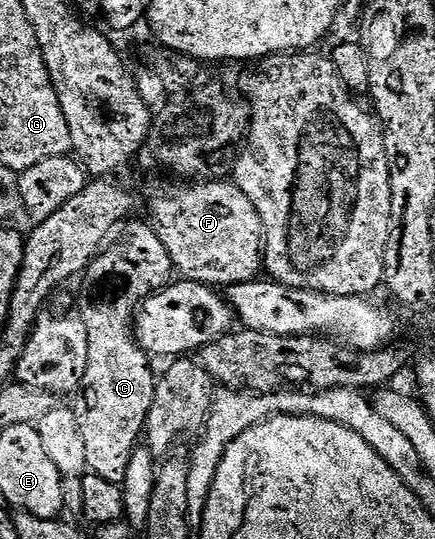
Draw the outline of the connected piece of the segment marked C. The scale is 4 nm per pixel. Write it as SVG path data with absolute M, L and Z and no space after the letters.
M147 222L131 223L127 224L128 236L121 243L113 242L107 249L101 250L84 272L82 276L84 292L81 293L80 304L78 304L78 310L86 321L88 338L86 377L82 377L82 385L74 399L78 429L82 429L82 437L86 440L88 471L98 477L106 477L106 481L119 484L125 482L128 466L132 463L132 450L135 449L136 442L139 439L141 442L145 434L150 405L154 401L156 392L157 376L152 375L152 367L148 364L150 362L148 352L142 350L136 341L134 320L141 303L157 291L163 291L174 279L170 253L166 253L166 245L162 245L155 230Z

